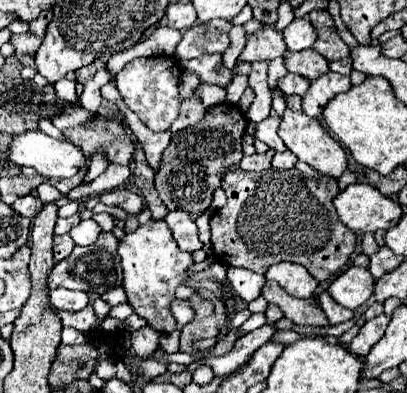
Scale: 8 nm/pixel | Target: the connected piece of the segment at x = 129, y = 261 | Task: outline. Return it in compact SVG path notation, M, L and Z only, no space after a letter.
M150 220L148 224L140 224L132 232L124 230L124 238L118 244L118 254L122 258L124 288L128 302L134 306L134 312L140 314L148 322L148 326L158 332L170 334L172 330L176 330L170 302L174 300L174 290L186 280L186 268L194 264L192 256L188 252L180 252L164 220Z

